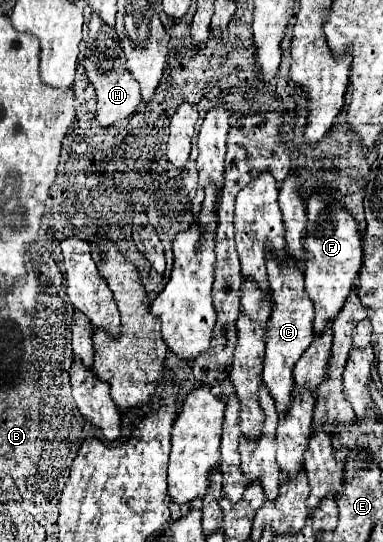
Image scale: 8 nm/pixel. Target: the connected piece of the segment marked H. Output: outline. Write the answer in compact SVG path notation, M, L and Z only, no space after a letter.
M91 16L85 42L87 42L87 48L85 48L83 64L85 64L89 82L93 84L95 92L97 92L97 122L101 126L111 126L119 120L129 118L133 114L133 110L139 106L139 102L141 102L139 84L133 80L133 76L125 68L123 48L119 46L115 30L111 26L103 26L101 18Z

